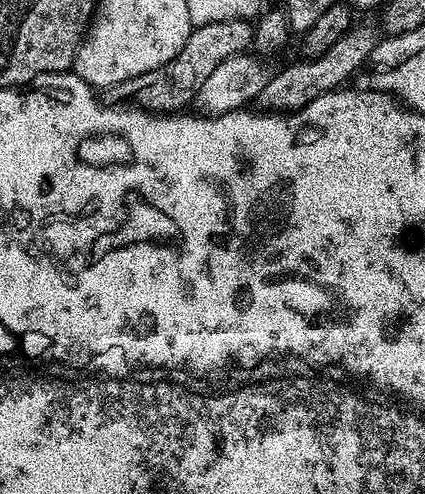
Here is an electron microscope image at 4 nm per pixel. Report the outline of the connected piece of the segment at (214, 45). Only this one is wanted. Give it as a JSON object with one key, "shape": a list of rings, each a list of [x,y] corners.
{"shape":[[[233,19],[194,26],[189,39],[185,39],[185,47],[181,47],[181,51],[177,51],[177,55],[169,59],[169,63],[153,71],[145,71],[145,75],[137,75],[133,79],[110,85],[102,90],[102,100],[107,103],[123,103],[126,102],[123,101],[126,97],[135,97],[134,104],[138,108],[168,115],[186,110],[194,102],[202,83],[216,70],[217,65],[233,55],[250,50],[254,39],[255,31],[250,20]]]}

